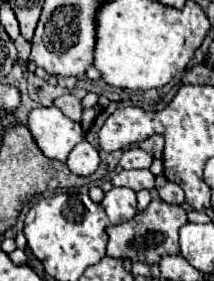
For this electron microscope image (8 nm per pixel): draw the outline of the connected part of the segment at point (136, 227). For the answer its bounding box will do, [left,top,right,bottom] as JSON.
[106,199,188,265]

